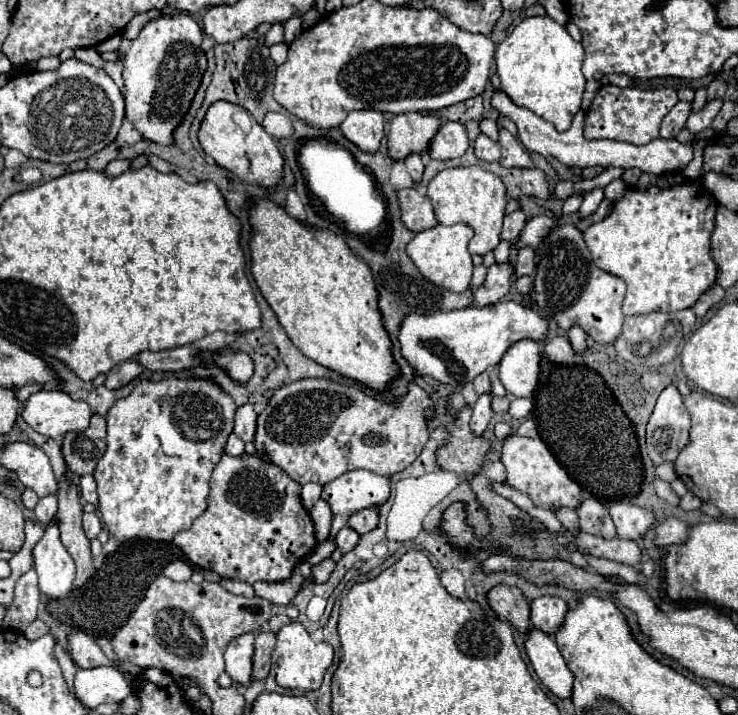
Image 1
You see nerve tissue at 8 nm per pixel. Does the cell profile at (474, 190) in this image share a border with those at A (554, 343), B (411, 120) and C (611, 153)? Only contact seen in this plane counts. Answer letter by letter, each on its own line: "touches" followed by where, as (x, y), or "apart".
A: apart
B: apart
C: apart

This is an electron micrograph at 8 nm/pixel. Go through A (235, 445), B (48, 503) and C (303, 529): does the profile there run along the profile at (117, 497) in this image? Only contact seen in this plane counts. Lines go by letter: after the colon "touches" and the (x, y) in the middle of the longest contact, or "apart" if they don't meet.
A: touches (226, 442)
B: apart
C: touches (207, 500)

